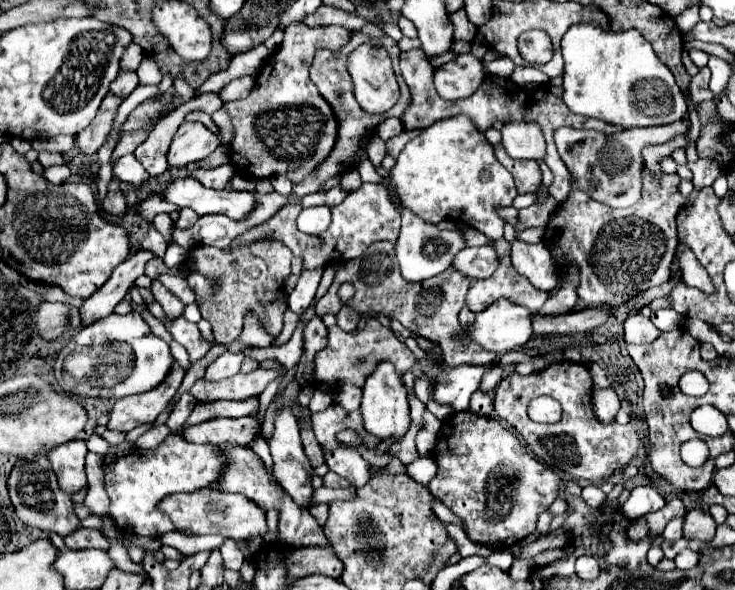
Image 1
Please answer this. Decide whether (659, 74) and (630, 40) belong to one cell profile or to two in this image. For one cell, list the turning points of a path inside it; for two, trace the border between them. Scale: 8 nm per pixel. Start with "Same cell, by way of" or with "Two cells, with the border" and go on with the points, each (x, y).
Same cell, by way of (641, 59)

